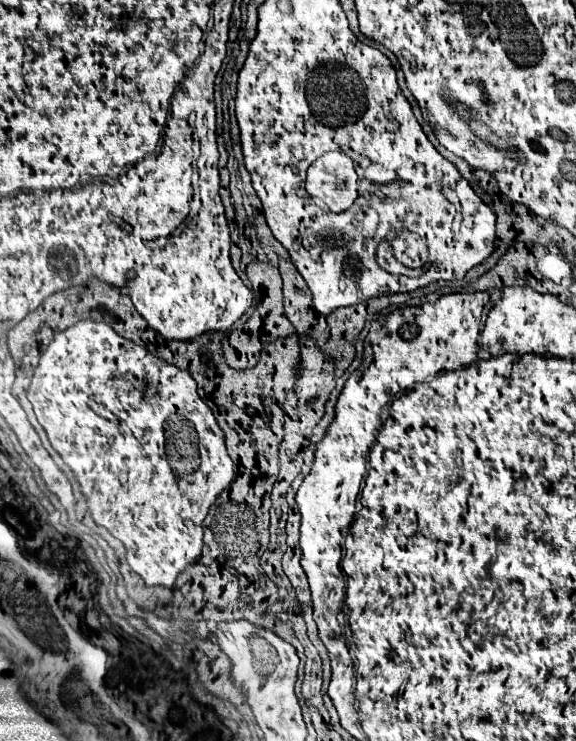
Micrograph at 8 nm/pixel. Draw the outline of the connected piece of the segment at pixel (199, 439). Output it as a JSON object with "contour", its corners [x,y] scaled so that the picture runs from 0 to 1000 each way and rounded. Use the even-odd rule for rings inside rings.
{"contour":[[[137,433],[137,436],[130,436],[130,439],[123,439],[123,441],[116,441],[116,444],[113,444],[113,447],[106,447],[106,449],[99,449],[99,452],[95,452],[95,457],[92,457],[92,460],[89,460],[89,466],[85,466],[85,468],[82,468],[82,474],[78,474],[78,476],[75,476],[75,479],[71,479],[71,487],[68,487],[68,493],[64,493],[64,498],[61,498],[61,506],[57,506],[57,511],[54,511],[54,522],[50,522],[50,541],[54,541],[54,547],[57,547],[57,552],[61,552],[61,560],[64,560],[64,568],[68,568],[68,571],[71,571],[71,574],[75,574],[75,576],[78,576],[78,582],[82,582],[82,590],[85,590],[85,595],[89,595],[89,601],[92,601],[92,606],[95,606],[95,609],[99,609],[99,611],[102,611],[102,614],[106,614],[106,617],[109,617],[109,622],[113,622],[113,625],[116,625],[116,628],[120,628],[120,630],[123,630],[123,636],[127,636],[127,638],[130,638],[130,644],[134,644],[134,649],[137,649],[137,655],[141,655],[141,665],[144,665],[144,668],[148,668],[148,673],[151,673],[151,690],[155,690],[155,692],[158,692],[158,698],[161,698],[161,703],[165,703],[165,706],[168,706],[168,709],[175,709],[175,711],[182,711],[182,714],[186,714],[186,717],[189,717],[189,719],[193,719],[193,722],[196,722],[196,725],[203,725],[203,727],[207,727],[207,730],[210,730],[210,733],[214,733],[214,735],[217,735],[217,741],[220,741],[220,749],[217,749],[217,752],[220,752],[220,760],[224,760],[224,765],[227,765],[227,768],[231,768],[231,771],[234,771],[234,773],[238,773],[238,776],[241,776],[241,779],[245,779],[245,781],[248,781],[248,784],[252,784],[252,787],[255,787],[255,789],[280,789],[280,792],[297,792],[297,789],[300,789],[300,787],[304,787],[304,781],[307,781],[307,776],[311,776],[311,773],[314,773],[314,771],[318,771],[318,768],[321,768],[321,765],[325,765],[325,762],[328,762],[328,760],[332,760],[332,757],[339,757],[339,754],[342,754],[342,752],[345,752],[345,746],[349,746],[349,741],[352,741],[352,711],[349,711],[349,706],[352,706],[352,700],[356,700],[356,698],[359,698],[359,690],[363,690],[363,684],[366,684],[366,682],[370,682],[370,679],[373,679],[373,673],[377,673],[377,671],[380,671],[380,665],[384,665],[384,663],[387,663],[387,660],[394,660],[394,657],[398,657],[398,652],[401,652],[401,649],[405,649],[405,644],[408,644],[408,628],[405,628],[405,622],[401,622],[401,617],[398,617],[398,611],[394,611],[394,603],[391,603],[391,587],[387,587],[387,582],[384,582],[384,576],[380,576],[380,574],[377,574],[377,565],[373,565],[373,560],[370,560],[370,555],[366,555],[366,552],[363,552],[363,549],[359,549],[359,544],[356,544],[356,541],[352,541],[352,538],[349,538],[349,536],[345,536],[345,530],[342,530],[342,517],[339,517],[339,511],[335,511],[335,509],[332,509],[332,503],[328,503],[328,501],[318,501],[318,498],[311,498],[311,495],[304,495],[304,493],[293,493],[293,490],[290,490],[290,487],[283,487],[283,484],[280,484],[280,482],[273,482],[273,479],[266,479],[266,476],[259,476],[259,474],[255,474],[255,471],[248,471],[248,468],[245,468],[245,466],[234,466],[234,463],[231,463],[231,460],[220,460],[220,457],[217,457],[217,455],[210,455],[210,452],[203,452],[203,449],[200,449],[200,447],[196,447],[196,444],[193,444],[193,441],[189,441],[189,439],[186,439],[186,436],[168,436],[168,433]],[[224,503],[227,503],[227,506],[234,506],[234,509],[238,509],[238,511],[241,511],[241,517],[245,517],[245,520],[248,520],[248,528],[238,528],[238,530],[217,530],[217,528],[214,528],[214,525],[224,525],[224,522],[220,522],[220,520],[224,520],[224,517],[220,517],[220,514],[217,514],[217,517],[214,517],[214,514],[210,514],[210,511],[207,511],[207,506],[224,506]],[[196,525],[200,525],[200,528],[214,528],[214,538],[217,538],[217,541],[214,541],[214,544],[207,544],[207,541],[200,541],[200,544],[196,544],[196,541],[186,541],[186,538],[189,538],[189,533],[193,533],[193,528],[196,528]]]}

